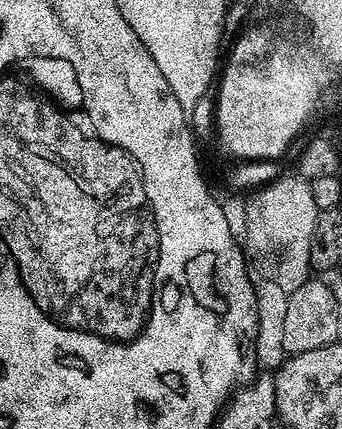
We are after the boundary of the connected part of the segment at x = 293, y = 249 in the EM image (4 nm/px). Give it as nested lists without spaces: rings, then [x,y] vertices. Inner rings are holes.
[[[283,175],[274,182],[254,190],[245,205],[245,227],[251,244],[278,255],[271,279],[287,294],[307,283],[312,274],[310,244],[319,212],[310,182],[301,177]]]

